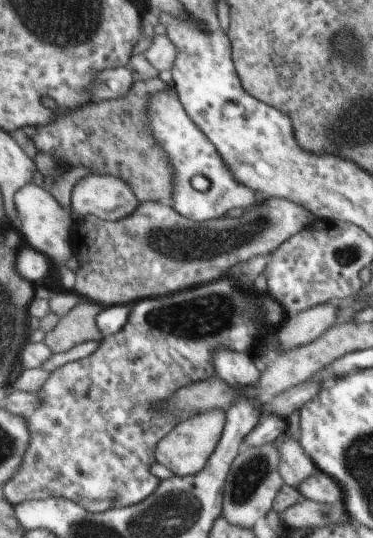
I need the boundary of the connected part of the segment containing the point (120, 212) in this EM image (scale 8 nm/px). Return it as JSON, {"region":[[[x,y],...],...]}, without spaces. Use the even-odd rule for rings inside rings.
{"region":[[[90,174],[87,177],[81,178],[73,186],[71,199],[72,212],[83,216],[95,216],[106,222],[114,222],[130,216],[139,205],[138,197],[135,195],[131,185],[120,177],[115,177],[113,174]]]}

